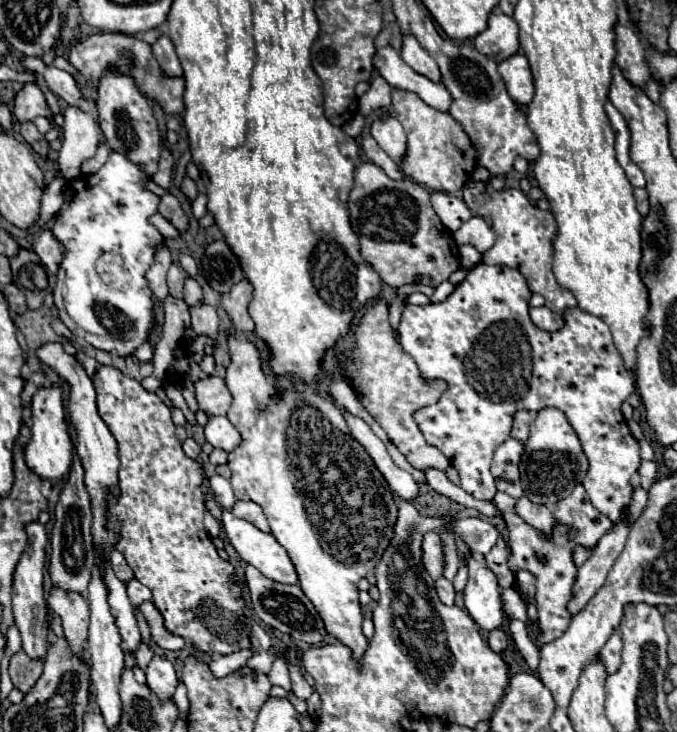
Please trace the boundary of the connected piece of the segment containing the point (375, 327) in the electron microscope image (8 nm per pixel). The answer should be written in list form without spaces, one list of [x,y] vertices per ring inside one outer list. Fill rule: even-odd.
[[[378,299],[372,307],[368,307],[366,315],[358,323],[354,331],[354,349],[350,351],[350,363],[346,367],[346,377],[354,381],[354,391],[360,399],[360,403],[366,407],[366,411],[380,423],[380,427],[388,433],[392,443],[400,449],[400,453],[406,455],[412,467],[416,469],[446,469],[450,461],[440,453],[434,445],[428,445],[424,441],[424,435],[420,433],[414,413],[422,407],[434,405],[444,389],[448,389],[446,381],[424,381],[416,361],[404,353],[398,333],[392,329],[388,321],[388,301]]]

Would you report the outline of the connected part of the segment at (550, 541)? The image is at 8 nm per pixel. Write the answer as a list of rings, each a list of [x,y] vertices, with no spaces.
[[[576,485],[576,489],[572,491],[572,495],[568,495],[566,499],[558,501],[554,507],[554,519],[556,525],[548,535],[544,535],[542,531],[534,529],[532,525],[528,525],[526,521],[522,521],[516,513],[514,513],[514,499],[506,493],[496,493],[494,497],[496,507],[500,509],[506,525],[508,525],[508,533],[510,533],[510,557],[508,557],[508,567],[518,573],[518,571],[530,571],[534,575],[534,585],[536,585],[536,607],[538,607],[538,641],[544,645],[548,641],[558,639],[570,625],[572,621],[572,613],[568,613],[568,601],[572,599],[572,587],[576,581],[576,573],[578,567],[574,565],[572,559],[572,549],[576,545],[584,545],[584,547],[596,547],[598,539],[612,527],[612,521],[600,513],[588,499],[588,493],[582,485]]]

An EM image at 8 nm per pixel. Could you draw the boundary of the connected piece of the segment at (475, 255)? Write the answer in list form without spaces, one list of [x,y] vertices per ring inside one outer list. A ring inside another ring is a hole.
[[[460,245],[458,251],[460,251],[460,263],[462,263],[464,269],[476,267],[480,263],[480,259],[482,259],[482,255],[474,247],[470,247],[470,245]]]

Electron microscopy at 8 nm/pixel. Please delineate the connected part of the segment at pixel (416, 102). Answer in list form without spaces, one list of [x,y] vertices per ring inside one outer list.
[[[392,89],[392,107],[394,117],[402,123],[408,133],[408,151],[402,161],[402,171],[420,185],[426,185],[430,191],[456,193],[470,179],[478,165],[478,149],[472,145],[472,139],[464,127],[450,115],[432,109],[416,93]]]

